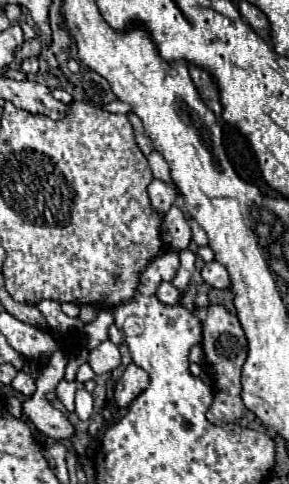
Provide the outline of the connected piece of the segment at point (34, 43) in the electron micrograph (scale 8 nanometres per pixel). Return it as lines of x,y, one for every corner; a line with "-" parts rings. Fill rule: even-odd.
37,38
25,42
23,48
21,48
21,52
17,54
17,62
23,62
23,60
27,60
27,58
37,58
37,56
39,56
39,50
41,50
41,44
39,44

